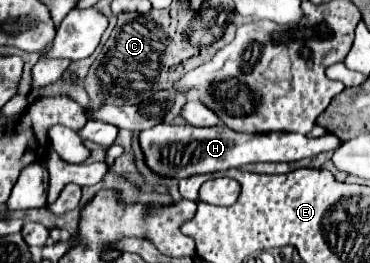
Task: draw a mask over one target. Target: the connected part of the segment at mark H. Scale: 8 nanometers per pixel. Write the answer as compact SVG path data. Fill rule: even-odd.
M160 123L140 133L140 145L146 155L148 165L164 177L184 179L196 173L214 173L226 171L230 167L242 167L248 163L260 161L298 161L304 157L314 157L322 151L334 151L344 141L332 133L324 133L322 137L306 137L300 133L238 133L226 125L216 127L192 127L192 125L168 125Z

